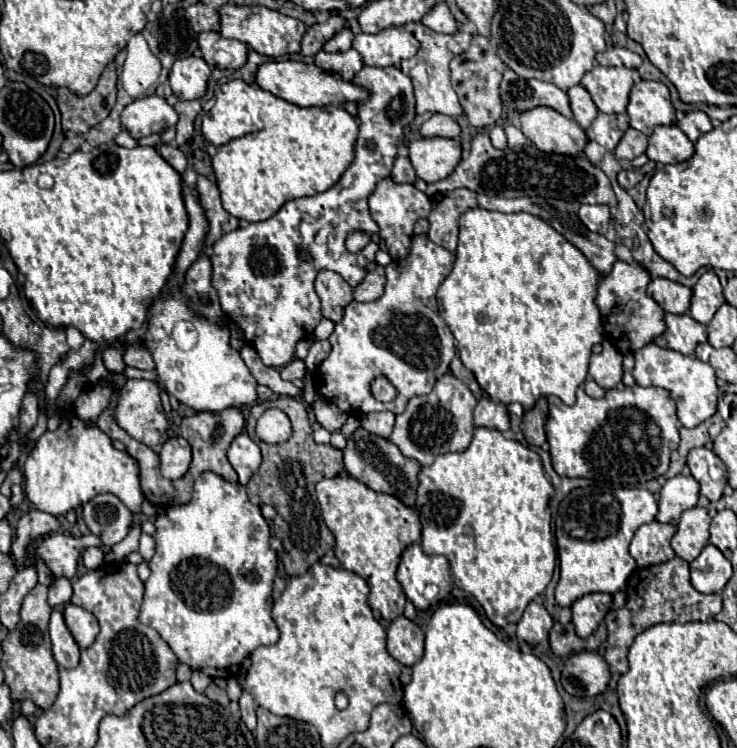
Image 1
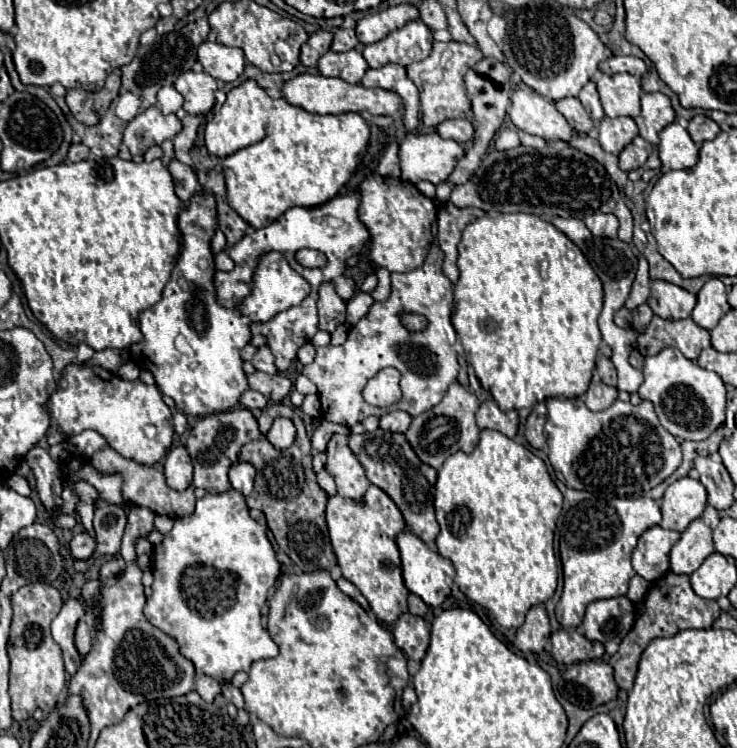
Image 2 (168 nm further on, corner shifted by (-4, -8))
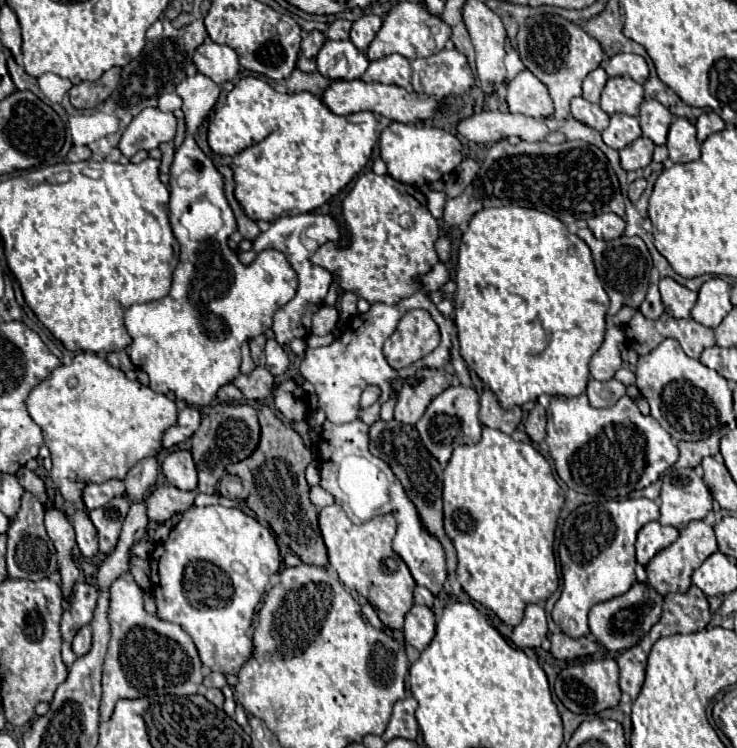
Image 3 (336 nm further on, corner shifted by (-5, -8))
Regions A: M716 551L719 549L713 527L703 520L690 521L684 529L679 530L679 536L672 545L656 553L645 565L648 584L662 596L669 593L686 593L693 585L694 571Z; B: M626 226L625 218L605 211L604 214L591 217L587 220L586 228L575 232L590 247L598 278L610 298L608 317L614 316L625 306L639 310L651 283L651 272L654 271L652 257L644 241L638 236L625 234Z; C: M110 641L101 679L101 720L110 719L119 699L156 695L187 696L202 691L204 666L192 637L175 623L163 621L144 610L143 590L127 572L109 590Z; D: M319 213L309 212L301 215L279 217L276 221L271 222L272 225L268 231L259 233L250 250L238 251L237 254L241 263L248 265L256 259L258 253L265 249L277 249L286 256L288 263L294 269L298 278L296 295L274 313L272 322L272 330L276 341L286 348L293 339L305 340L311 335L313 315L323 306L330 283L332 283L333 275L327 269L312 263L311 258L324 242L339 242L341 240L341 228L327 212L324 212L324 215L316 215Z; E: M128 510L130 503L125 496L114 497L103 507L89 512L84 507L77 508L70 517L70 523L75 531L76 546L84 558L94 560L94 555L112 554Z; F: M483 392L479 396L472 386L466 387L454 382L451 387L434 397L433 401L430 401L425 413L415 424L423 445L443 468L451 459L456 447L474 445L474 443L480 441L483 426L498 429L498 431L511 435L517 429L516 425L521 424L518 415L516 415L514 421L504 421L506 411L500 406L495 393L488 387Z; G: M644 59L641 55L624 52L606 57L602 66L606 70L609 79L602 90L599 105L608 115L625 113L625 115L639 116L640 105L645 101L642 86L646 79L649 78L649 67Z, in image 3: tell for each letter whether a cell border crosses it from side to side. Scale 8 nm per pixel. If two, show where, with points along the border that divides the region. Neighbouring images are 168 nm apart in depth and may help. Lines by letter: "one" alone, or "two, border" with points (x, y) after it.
A: one
B: two, border (586, 227), (595, 236), (603, 240), (609, 240), (624, 234)
C: one
D: one
E: two, border (88, 512), (87, 515), (96, 530), (100, 554)
F: two, border (479, 396), (478, 419), (483, 425)
G: two, border (609, 77), (612, 75), (629, 76), (642, 84)

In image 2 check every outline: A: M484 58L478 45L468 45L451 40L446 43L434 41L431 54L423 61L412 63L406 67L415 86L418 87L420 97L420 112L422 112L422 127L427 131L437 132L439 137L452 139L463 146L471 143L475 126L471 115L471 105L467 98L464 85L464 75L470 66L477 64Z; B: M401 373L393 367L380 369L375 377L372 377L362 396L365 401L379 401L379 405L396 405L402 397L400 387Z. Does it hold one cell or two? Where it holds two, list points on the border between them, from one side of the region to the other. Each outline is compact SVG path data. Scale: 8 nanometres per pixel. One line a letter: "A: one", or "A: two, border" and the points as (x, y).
A: two, border (468, 118), (442, 120), (433, 130)
B: one

